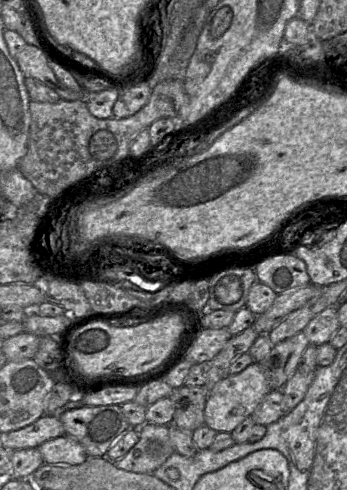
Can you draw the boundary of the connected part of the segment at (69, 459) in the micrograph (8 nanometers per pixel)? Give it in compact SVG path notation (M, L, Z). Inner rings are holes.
M66 434L44 442L38 450L46 464L78 465L88 458L85 448Z

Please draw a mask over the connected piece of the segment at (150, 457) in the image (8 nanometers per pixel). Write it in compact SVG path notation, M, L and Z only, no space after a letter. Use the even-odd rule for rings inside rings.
M146 422L138 432L137 443L122 458L114 460L114 464L117 468L134 473L152 473L175 452L169 437L169 425Z

